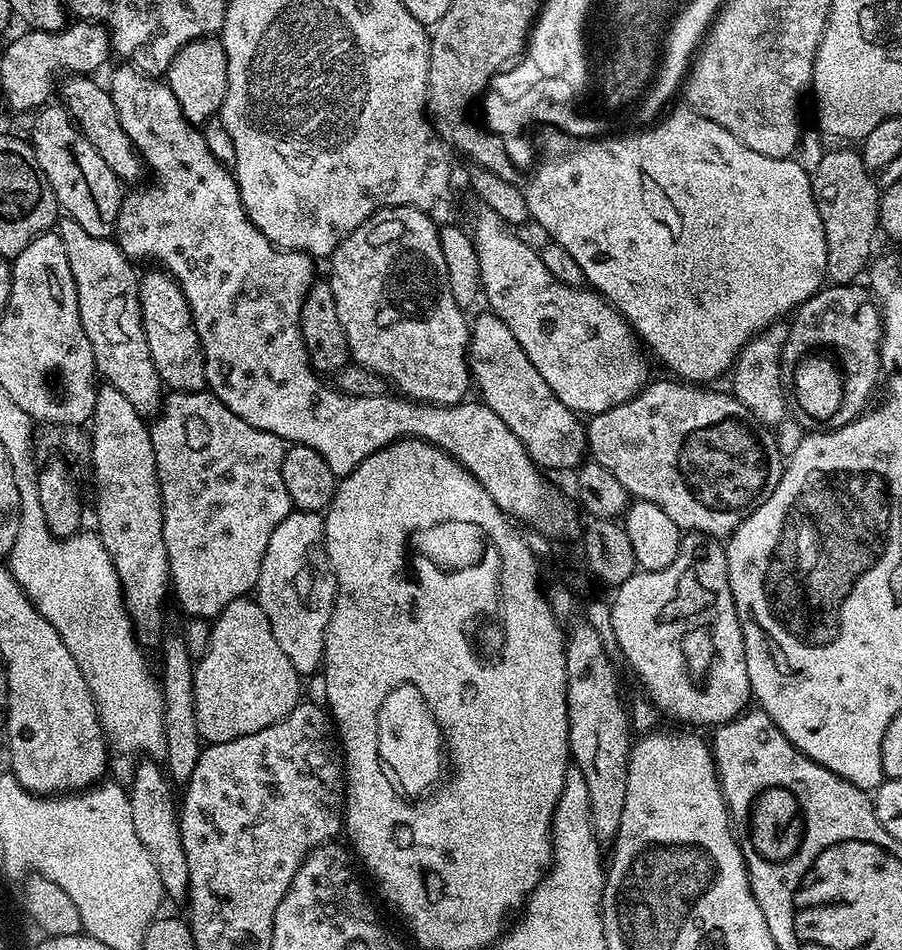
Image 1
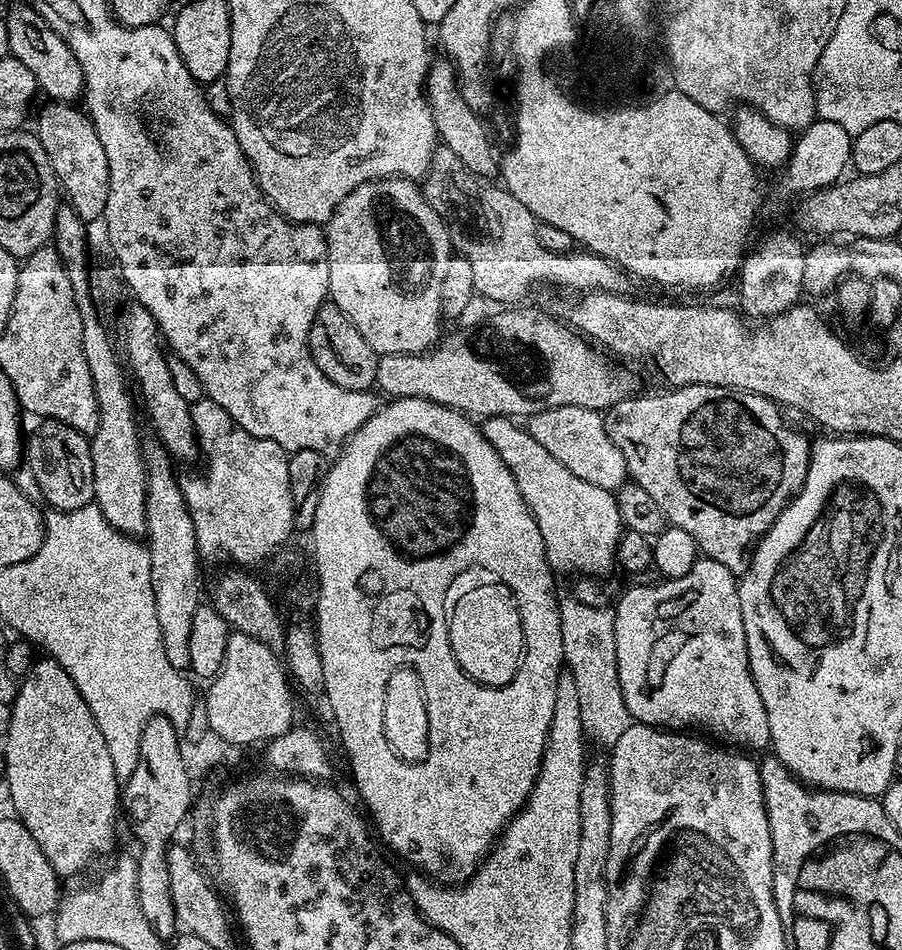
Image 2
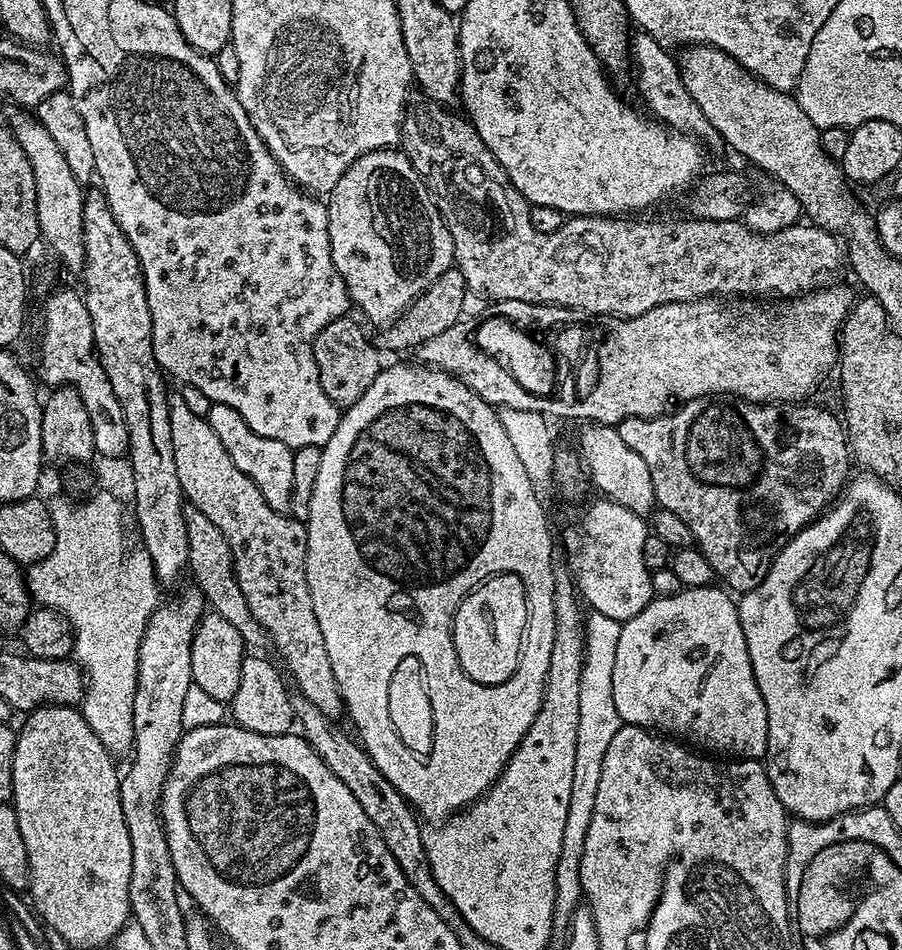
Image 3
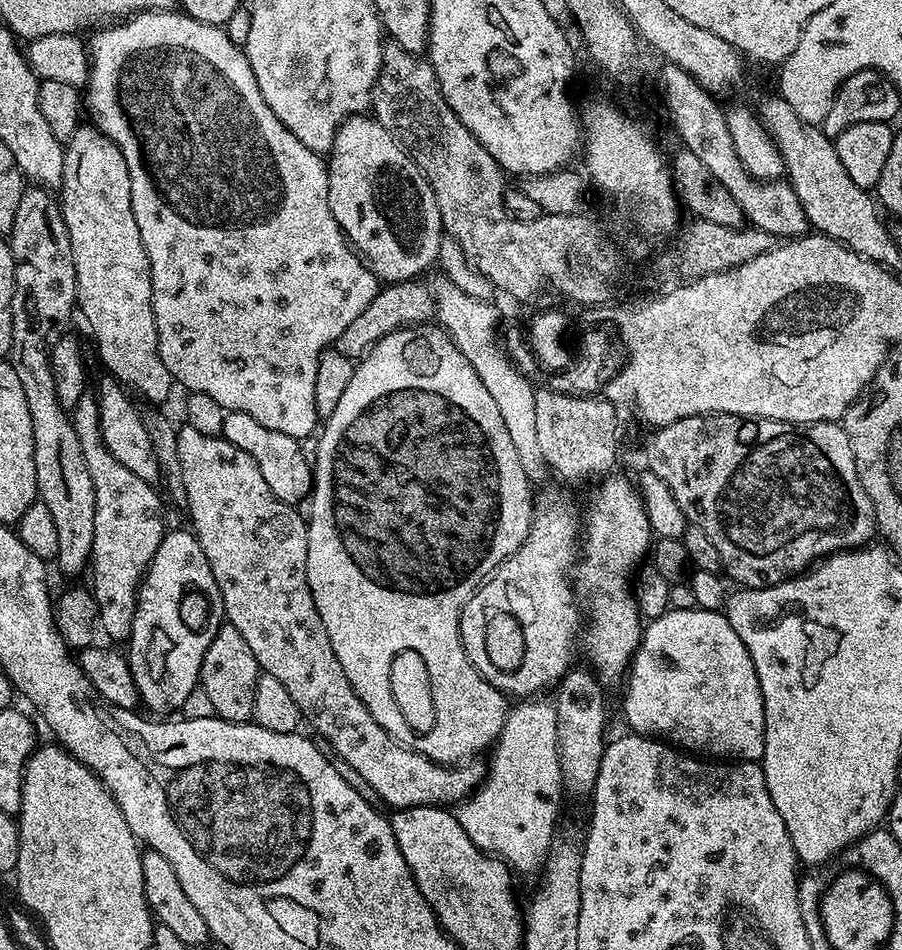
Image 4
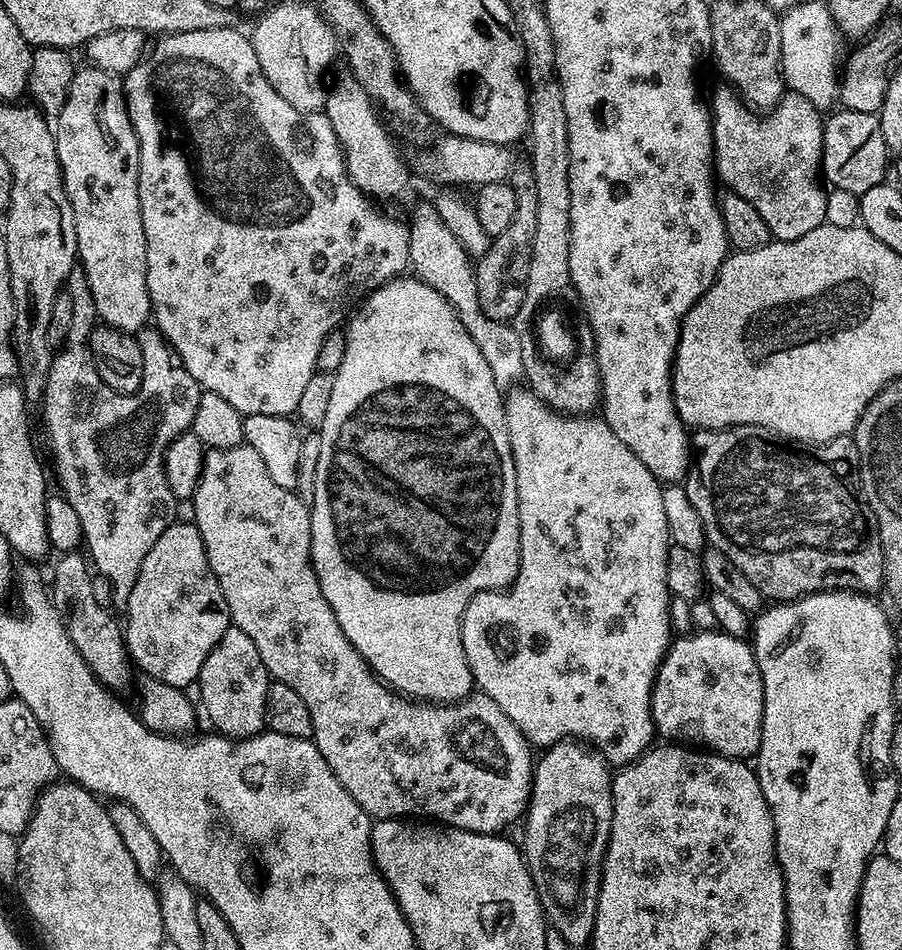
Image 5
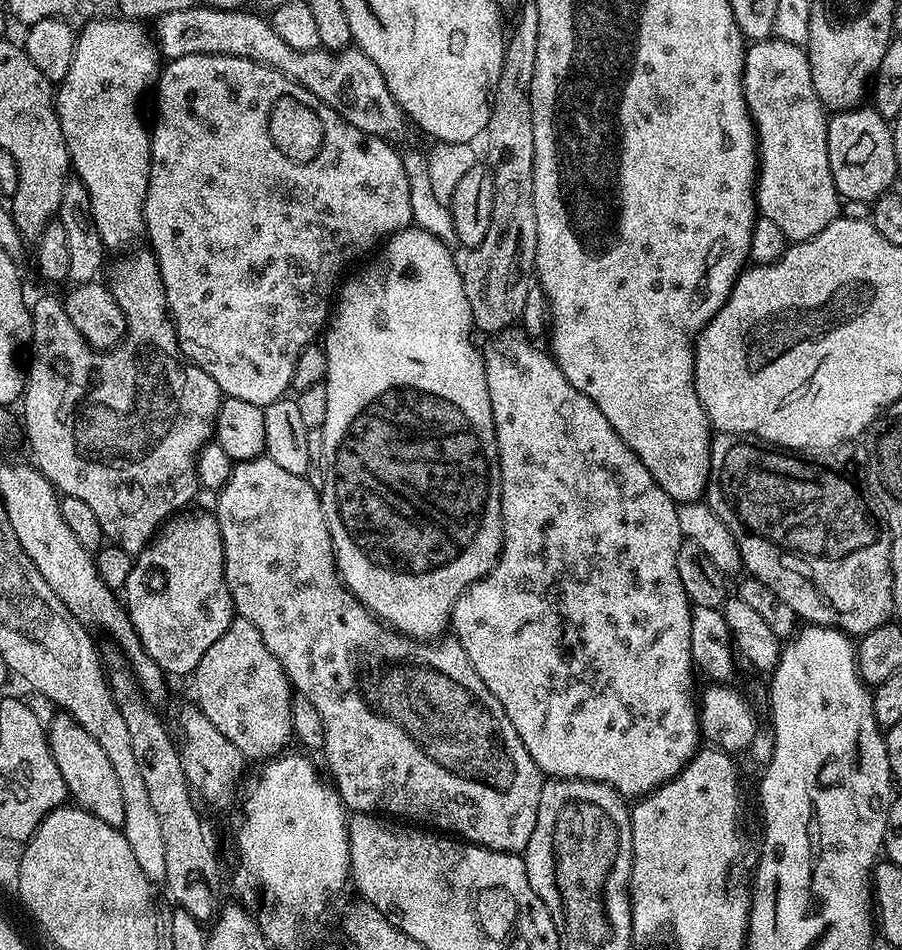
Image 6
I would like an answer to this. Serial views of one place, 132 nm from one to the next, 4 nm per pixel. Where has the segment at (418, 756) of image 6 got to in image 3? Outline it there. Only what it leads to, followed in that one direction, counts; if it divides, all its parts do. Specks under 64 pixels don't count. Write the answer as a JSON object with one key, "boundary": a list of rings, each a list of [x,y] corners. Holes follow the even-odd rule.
{"boundary":[[[179,394],[169,395],[168,417],[170,442],[174,442],[174,466],[178,466],[178,482],[187,503],[206,514],[225,536],[246,605],[269,636],[274,652],[280,655],[283,671],[290,680],[292,675],[295,691],[314,702],[322,714],[343,717],[344,700],[330,666],[330,654],[326,654],[318,618],[314,618],[314,602],[310,602],[304,569],[304,559],[308,557],[305,521],[274,510],[274,506],[262,498],[262,490],[258,490],[256,483],[234,466],[234,458],[226,454],[226,446],[218,442],[218,434],[214,434],[207,419],[190,414]]]}

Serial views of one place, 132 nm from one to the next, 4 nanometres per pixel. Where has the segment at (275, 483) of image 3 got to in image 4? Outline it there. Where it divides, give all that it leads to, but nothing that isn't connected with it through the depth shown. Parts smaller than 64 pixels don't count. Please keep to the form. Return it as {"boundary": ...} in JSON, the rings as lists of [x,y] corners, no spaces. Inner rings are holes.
{"boundary":[[[225,411],[224,414],[224,439],[228,440],[238,450],[246,450],[254,462],[258,462],[258,470],[262,470],[262,478],[266,478],[266,486],[282,502],[293,506],[300,506],[300,503],[307,501],[312,494],[314,483],[313,465],[304,457],[300,449],[300,441],[290,434],[278,434],[278,430],[270,430],[250,418],[245,412]]]}

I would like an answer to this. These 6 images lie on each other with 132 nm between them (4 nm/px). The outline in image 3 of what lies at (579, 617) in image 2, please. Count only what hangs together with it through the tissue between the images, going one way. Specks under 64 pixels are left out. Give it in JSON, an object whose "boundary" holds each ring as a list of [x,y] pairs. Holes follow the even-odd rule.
{"boundary":[[[593,611],[585,619],[584,662],[579,680],[578,743],[574,745],[574,778],[570,785],[566,830],[562,833],[562,854],[558,856],[558,870],[554,876],[554,924],[560,930],[567,929],[574,910],[582,904],[582,850],[586,850],[586,834],[590,830],[590,818],[594,818],[594,801],[598,795],[598,782],[602,778],[602,758],[606,758],[610,741],[622,727],[613,694],[614,663],[621,626],[621,621]]]}

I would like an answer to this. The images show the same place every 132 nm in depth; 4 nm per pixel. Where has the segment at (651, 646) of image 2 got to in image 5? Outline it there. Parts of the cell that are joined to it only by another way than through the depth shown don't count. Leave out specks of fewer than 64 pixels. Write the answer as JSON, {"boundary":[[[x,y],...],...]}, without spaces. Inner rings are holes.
{"boundary":[[[719,630],[712,632],[697,632],[691,634],[680,634],[673,639],[668,646],[668,652],[660,663],[656,672],[656,681],[652,684],[652,721],[657,733],[672,742],[679,742],[681,745],[696,745],[709,752],[715,752],[717,756],[730,756],[733,758],[752,758],[760,750],[760,731],[764,725],[764,679],[758,670],[756,656],[752,652],[751,643],[747,639],[738,636],[727,636]]]}

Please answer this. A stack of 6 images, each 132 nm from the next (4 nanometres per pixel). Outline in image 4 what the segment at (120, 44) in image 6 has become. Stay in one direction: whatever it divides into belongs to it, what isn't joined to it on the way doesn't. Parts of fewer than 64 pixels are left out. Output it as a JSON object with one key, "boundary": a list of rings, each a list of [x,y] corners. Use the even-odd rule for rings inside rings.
{"boundary":[[[94,126],[77,128],[76,133],[64,144],[58,199],[66,230],[70,234],[70,250],[74,254],[76,308],[79,315],[80,312],[84,315],[84,320],[92,331],[92,340],[96,343],[96,352],[100,355],[101,362],[113,372],[109,373],[125,389],[133,393],[136,391],[142,399],[148,400],[144,402],[166,399],[174,389],[174,381],[158,350],[158,330],[152,309],[150,258],[146,254],[146,246],[142,246],[138,222],[134,222],[126,160],[122,158],[122,150],[118,150],[116,143]]]}

